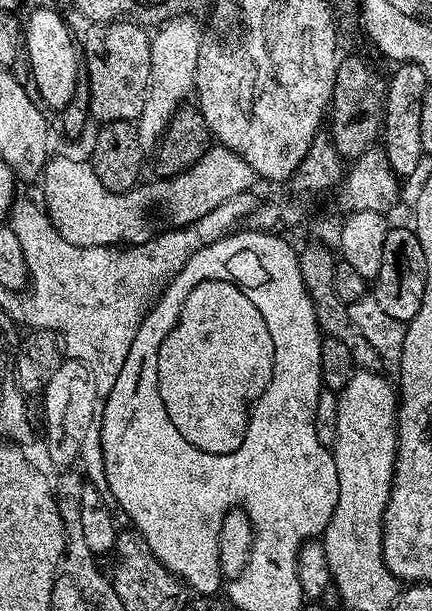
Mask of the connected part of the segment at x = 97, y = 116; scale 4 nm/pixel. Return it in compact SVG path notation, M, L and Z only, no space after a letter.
M128 18L93 22L88 27L85 32L85 48L83 44L83 67L90 79L90 117L101 124L110 124L113 120L135 122L143 114L143 102L147 102L147 82L151 78L150 33Z

